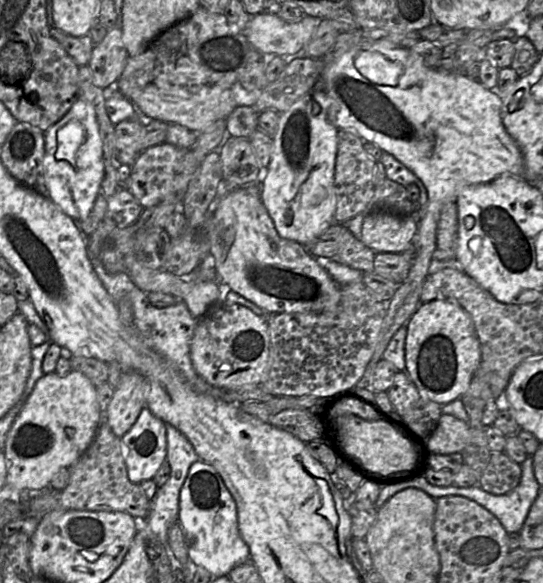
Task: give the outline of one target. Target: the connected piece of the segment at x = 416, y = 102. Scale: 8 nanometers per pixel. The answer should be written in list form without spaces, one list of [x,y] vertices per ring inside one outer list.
[[[373,42],[354,46],[340,56],[331,60],[324,67],[321,73],[321,79],[325,85],[325,93],[330,100],[329,118],[332,123],[338,129],[349,129],[354,131],[363,141],[374,143],[383,152],[387,152],[394,156],[422,181],[428,193],[428,202],[424,216],[419,220],[417,233],[412,240],[416,246],[416,257],[414,262],[411,264],[407,278],[403,283],[399,284],[394,296],[387,303],[387,312],[382,323],[375,352],[369,361],[362,378],[356,384],[356,388],[372,390],[372,376],[375,365],[383,358],[384,351],[393,335],[412,317],[412,315],[417,311],[419,305],[422,304],[420,301],[421,289],[426,277],[429,275],[430,264],[433,259],[433,253],[436,249],[436,232],[442,208],[447,203],[456,202],[458,195],[465,187],[490,182],[504,173],[522,176],[524,173],[524,161],[518,144],[508,134],[503,125],[501,119],[501,100],[494,90],[485,88],[477,80],[469,79],[462,73],[440,71],[433,67],[428,67],[422,62],[420,57],[409,48],[400,47],[389,42]]]

